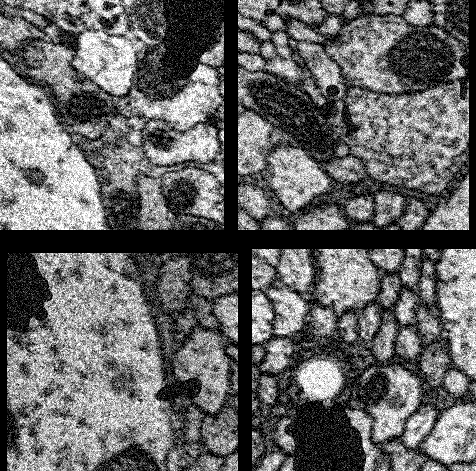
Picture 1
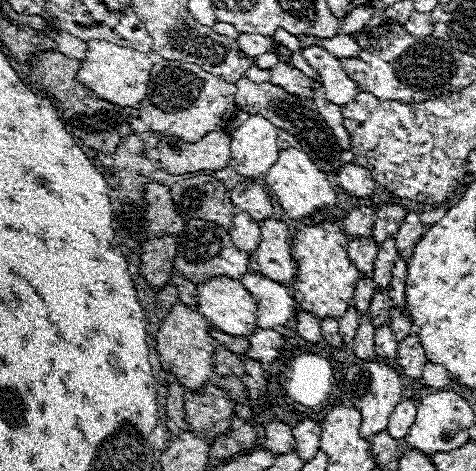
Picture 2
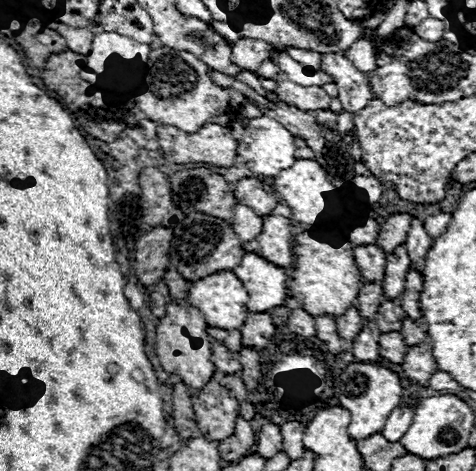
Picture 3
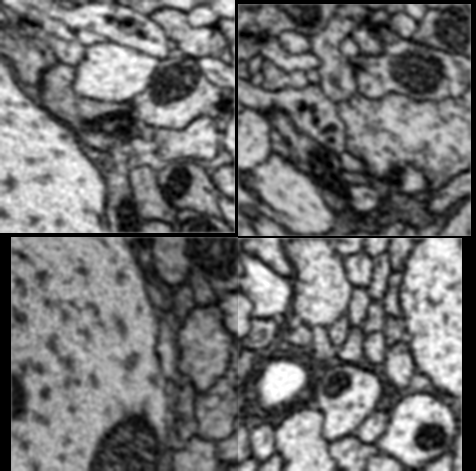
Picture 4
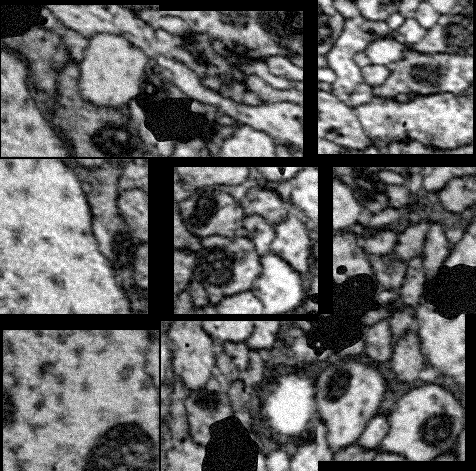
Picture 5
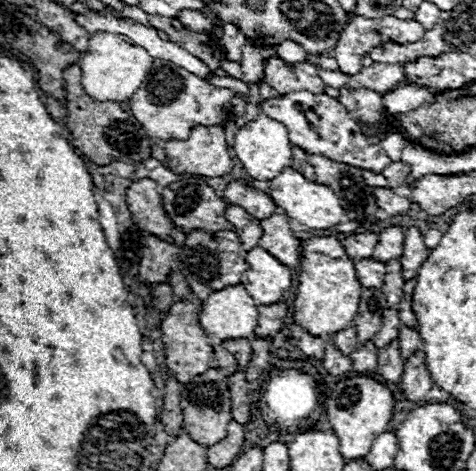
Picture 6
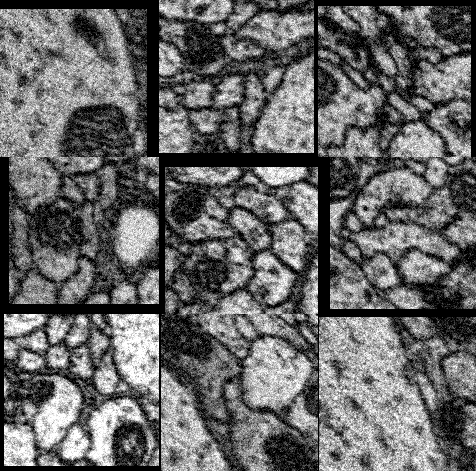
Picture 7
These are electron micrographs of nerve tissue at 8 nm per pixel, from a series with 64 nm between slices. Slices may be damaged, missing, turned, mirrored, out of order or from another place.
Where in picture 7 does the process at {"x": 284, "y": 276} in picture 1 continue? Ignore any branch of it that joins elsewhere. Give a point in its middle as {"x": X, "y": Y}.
{"x": 288, "y": 238}

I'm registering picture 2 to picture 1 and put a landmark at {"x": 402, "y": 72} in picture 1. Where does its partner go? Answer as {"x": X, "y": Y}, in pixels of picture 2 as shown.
{"x": 406, "y": 80}

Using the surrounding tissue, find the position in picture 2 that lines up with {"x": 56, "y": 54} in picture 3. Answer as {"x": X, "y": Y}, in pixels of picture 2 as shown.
{"x": 47, "y": 58}

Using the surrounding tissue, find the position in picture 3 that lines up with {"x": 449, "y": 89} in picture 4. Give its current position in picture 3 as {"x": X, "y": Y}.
{"x": 466, "y": 88}

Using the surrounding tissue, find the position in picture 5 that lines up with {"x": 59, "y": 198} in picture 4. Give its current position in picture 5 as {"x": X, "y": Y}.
{"x": 46, "y": 219}

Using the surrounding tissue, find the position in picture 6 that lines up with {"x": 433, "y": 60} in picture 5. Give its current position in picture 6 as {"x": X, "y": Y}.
{"x": 435, "y": 57}

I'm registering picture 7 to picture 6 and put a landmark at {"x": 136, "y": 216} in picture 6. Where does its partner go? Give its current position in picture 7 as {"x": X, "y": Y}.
{"x": 457, "y": 385}

